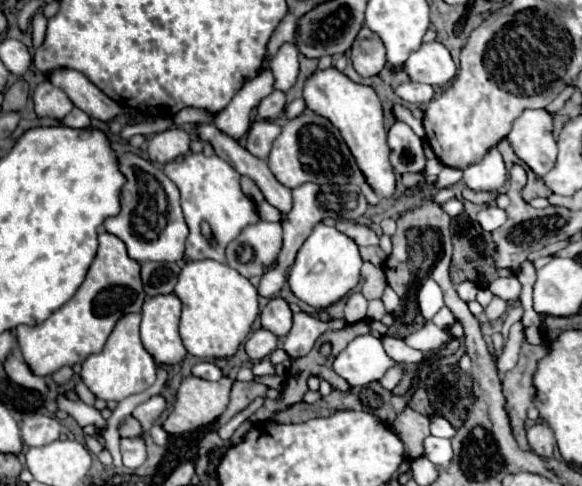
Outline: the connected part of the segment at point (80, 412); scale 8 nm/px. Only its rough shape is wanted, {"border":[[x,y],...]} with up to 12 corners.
{"border":[[62,393],[56,397],[58,409],[70,413],[80,427],[106,421],[100,411],[86,403],[72,403]]}

